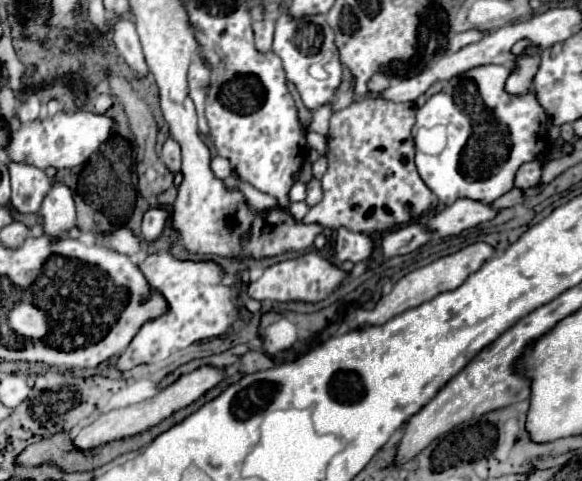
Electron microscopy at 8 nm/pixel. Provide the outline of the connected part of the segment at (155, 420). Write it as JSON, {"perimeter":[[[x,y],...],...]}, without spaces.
{"perimeter":[[[204,366],[204,368],[198,368],[194,370],[192,374],[186,374],[182,376],[178,382],[174,382],[172,386],[168,386],[166,390],[162,390],[152,402],[140,402],[140,404],[134,404],[134,406],[128,406],[128,408],[120,408],[120,410],[112,410],[104,416],[100,416],[94,424],[82,428],[76,438],[74,438],[74,444],[82,450],[90,448],[90,446],[102,446],[106,442],[112,442],[112,440],[118,440],[118,438],[128,438],[128,436],[134,436],[138,432],[144,432],[148,430],[150,426],[156,426],[160,424],[162,420],[166,420],[168,416],[172,416],[176,410],[180,408],[186,408],[188,404],[192,404],[194,400],[198,400],[206,390],[214,388],[220,380],[222,380],[222,372],[224,370],[218,370],[218,368],[212,368],[212,366]]]}

